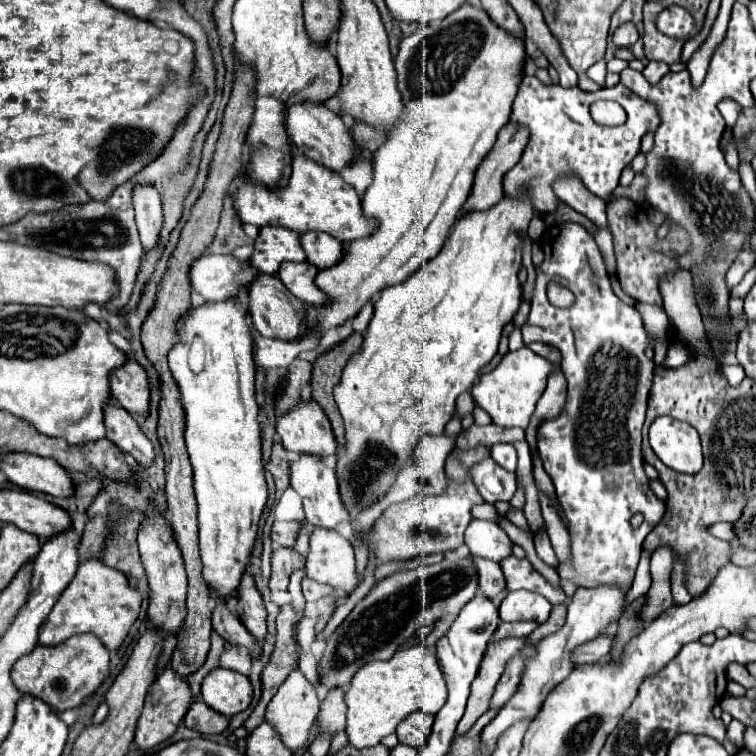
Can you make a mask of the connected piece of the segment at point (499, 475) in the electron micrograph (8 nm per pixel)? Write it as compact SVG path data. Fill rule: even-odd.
M485 458L471 466L473 482L485 502L493 504L497 500L511 500L515 494L515 474L503 470L493 458Z

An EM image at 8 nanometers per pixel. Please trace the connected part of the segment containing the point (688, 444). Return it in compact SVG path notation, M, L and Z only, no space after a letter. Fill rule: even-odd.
M673 418L655 420L653 430L649 430L649 442L657 458L673 470L693 474L703 466L699 434L687 422Z

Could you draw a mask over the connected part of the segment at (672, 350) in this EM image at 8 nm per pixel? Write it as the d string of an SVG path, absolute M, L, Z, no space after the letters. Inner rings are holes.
M670 345L663 367L677 368L687 362L688 359L689 352L684 347Z

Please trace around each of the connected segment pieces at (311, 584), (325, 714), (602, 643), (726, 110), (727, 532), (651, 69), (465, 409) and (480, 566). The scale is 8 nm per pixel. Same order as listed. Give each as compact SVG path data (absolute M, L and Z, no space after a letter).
M303 578L303 596L307 602L317 602L319 598L325 598L331 592L331 586L323 586L321 582L315 582L311 578Z
M343 688L329 690L327 698L321 702L321 710L317 714L317 738L319 736L335 736L345 728L345 712L347 706L343 702Z
M599 636L593 642L587 642L575 650L575 662L577 664L589 664L589 662L601 662L607 658L607 654L613 648L613 636Z
M726 98L717 104L717 108L721 113L721 116L725 118L727 126L733 126L733 124L735 124L735 120L737 120L737 116L739 116L741 106L739 106L739 104L737 104L734 100Z
M727 522L711 524L711 526L709 526L709 532L711 532L715 538L721 538L721 540L733 540L733 526L727 524Z
M649 62L649 64L645 66L645 70L643 70L643 76L645 76L649 82L657 84L667 72L669 72L669 66L667 66L665 62Z
M463 392L463 394L457 398L457 416L463 418L465 414L473 412L473 408L475 408L475 404L473 404L471 394L469 394L469 392Z
M469 554L467 558L471 558L471 562L477 568L481 594L485 594L487 598L495 598L499 592L505 592L505 578L503 578L503 572L497 562L491 562L491 560L473 556L473 554Z

